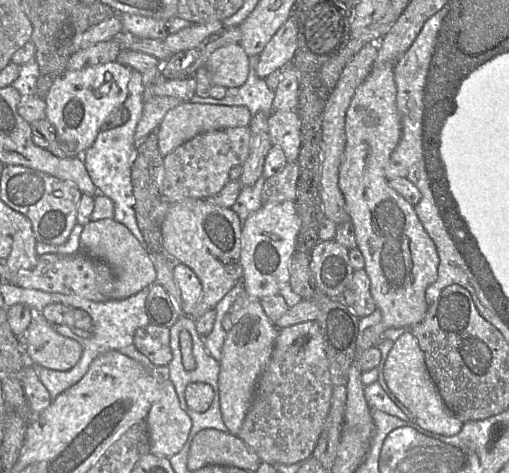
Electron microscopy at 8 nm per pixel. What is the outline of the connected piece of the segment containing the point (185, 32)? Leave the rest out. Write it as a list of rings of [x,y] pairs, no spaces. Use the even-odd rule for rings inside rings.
[[[215,20],[206,23],[192,23],[180,31],[169,35],[165,39],[165,44],[172,55],[192,49],[199,45],[205,38],[221,30],[223,21]]]

